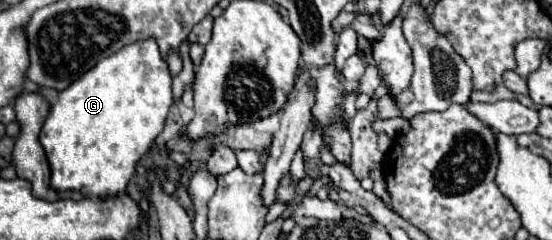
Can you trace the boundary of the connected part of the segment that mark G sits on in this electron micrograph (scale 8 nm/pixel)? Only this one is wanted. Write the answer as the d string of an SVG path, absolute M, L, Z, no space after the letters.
M149 37L139 43L129 43L127 47L115 51L115 55L101 59L91 71L83 73L75 83L71 83L71 87L63 89L39 133L39 143L43 145L51 167L53 189L71 189L95 197L111 197L123 193L137 161L151 149L155 137L163 131L169 107L173 105L171 81L173 77L169 65L163 59L155 39Z

